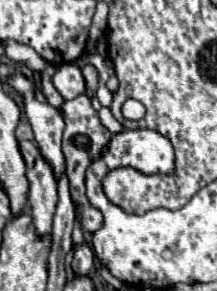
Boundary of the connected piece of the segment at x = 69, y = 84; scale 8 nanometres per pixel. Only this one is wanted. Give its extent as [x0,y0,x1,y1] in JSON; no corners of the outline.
[53,64,85,100]

